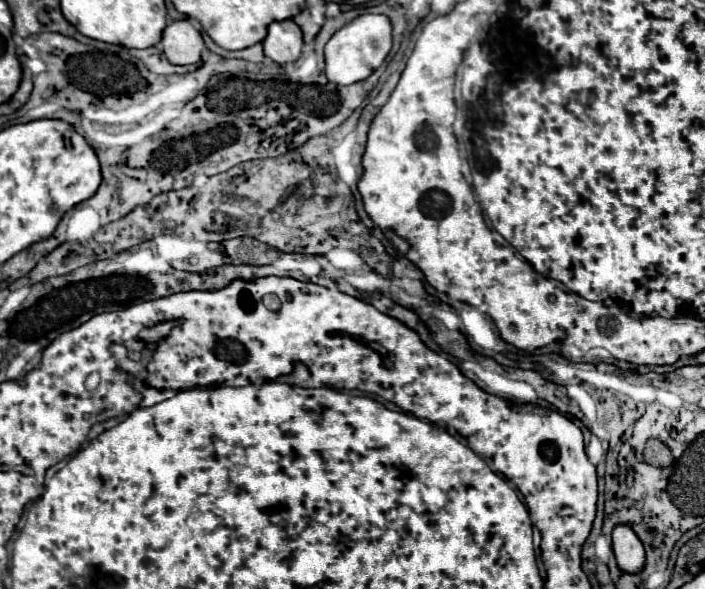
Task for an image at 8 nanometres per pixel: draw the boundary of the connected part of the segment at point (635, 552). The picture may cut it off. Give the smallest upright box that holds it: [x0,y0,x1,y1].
[612,525,644,573]

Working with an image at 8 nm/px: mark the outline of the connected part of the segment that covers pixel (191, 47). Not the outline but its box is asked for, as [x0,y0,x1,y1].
[160,19,204,65]

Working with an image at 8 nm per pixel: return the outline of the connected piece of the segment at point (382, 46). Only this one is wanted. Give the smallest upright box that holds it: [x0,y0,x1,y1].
[326,15,392,85]

